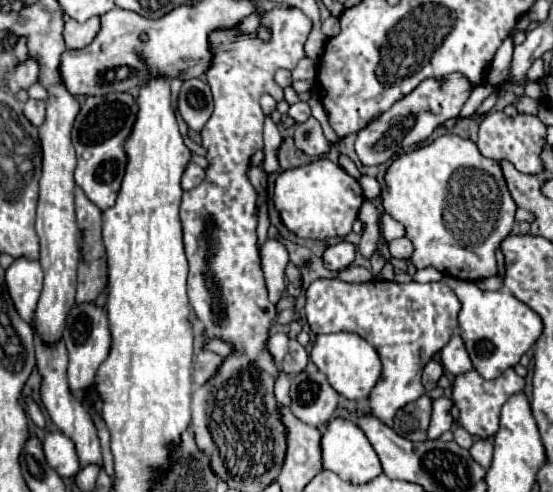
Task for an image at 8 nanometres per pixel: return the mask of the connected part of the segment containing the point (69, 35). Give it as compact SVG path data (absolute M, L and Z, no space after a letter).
M91 17L91 19L85 21L85 23L77 23L75 19L69 19L69 21L65 23L65 31L63 31L67 49L87 47L87 45L95 39L95 35L97 35L99 29L101 29L99 17Z

